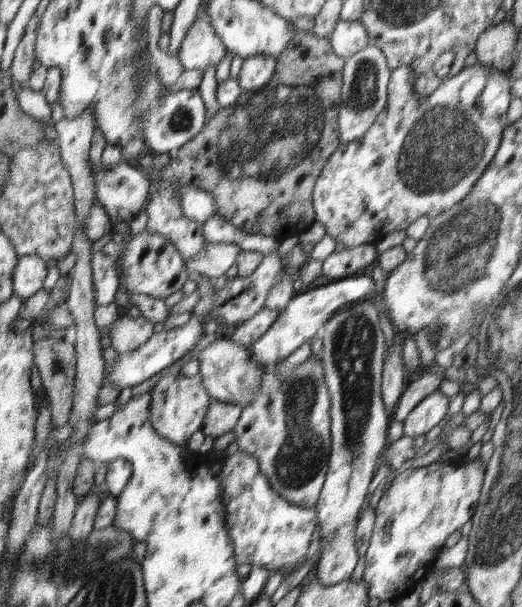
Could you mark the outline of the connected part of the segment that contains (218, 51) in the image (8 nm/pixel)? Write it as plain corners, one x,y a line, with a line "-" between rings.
197,16
191,29
188,30
176,56
185,70
201,68
206,70
230,52
219,39
208,16

